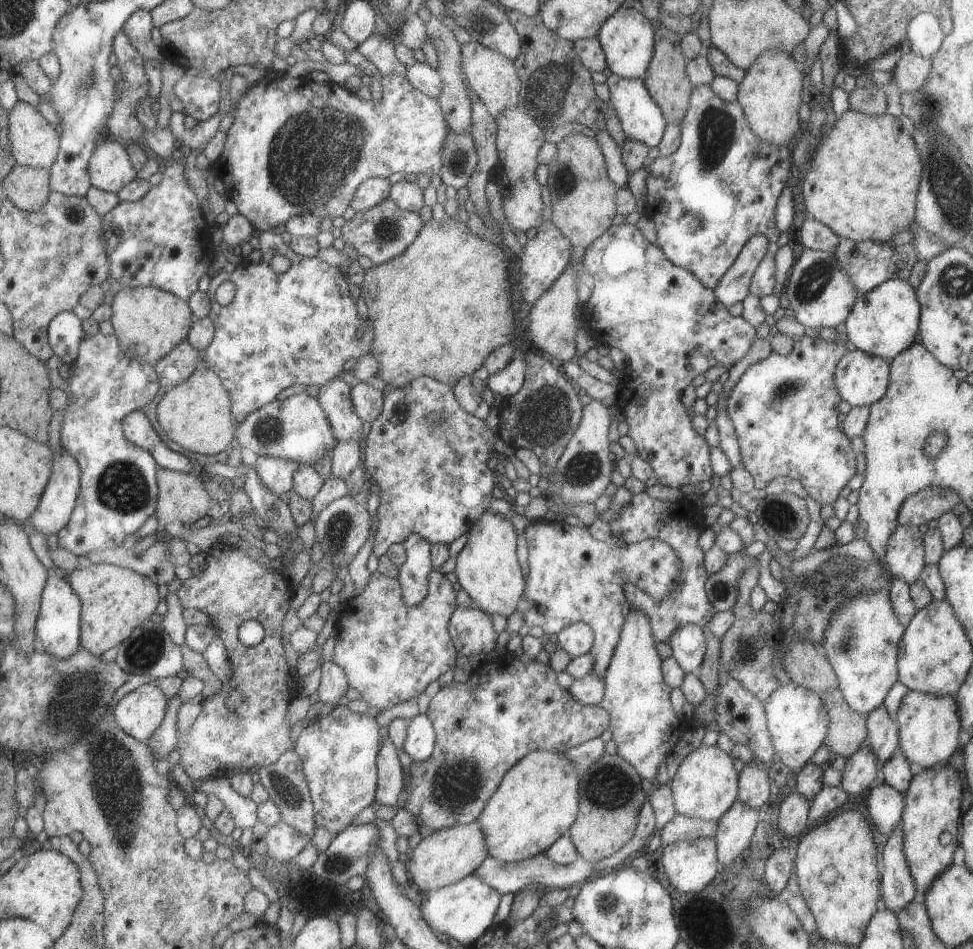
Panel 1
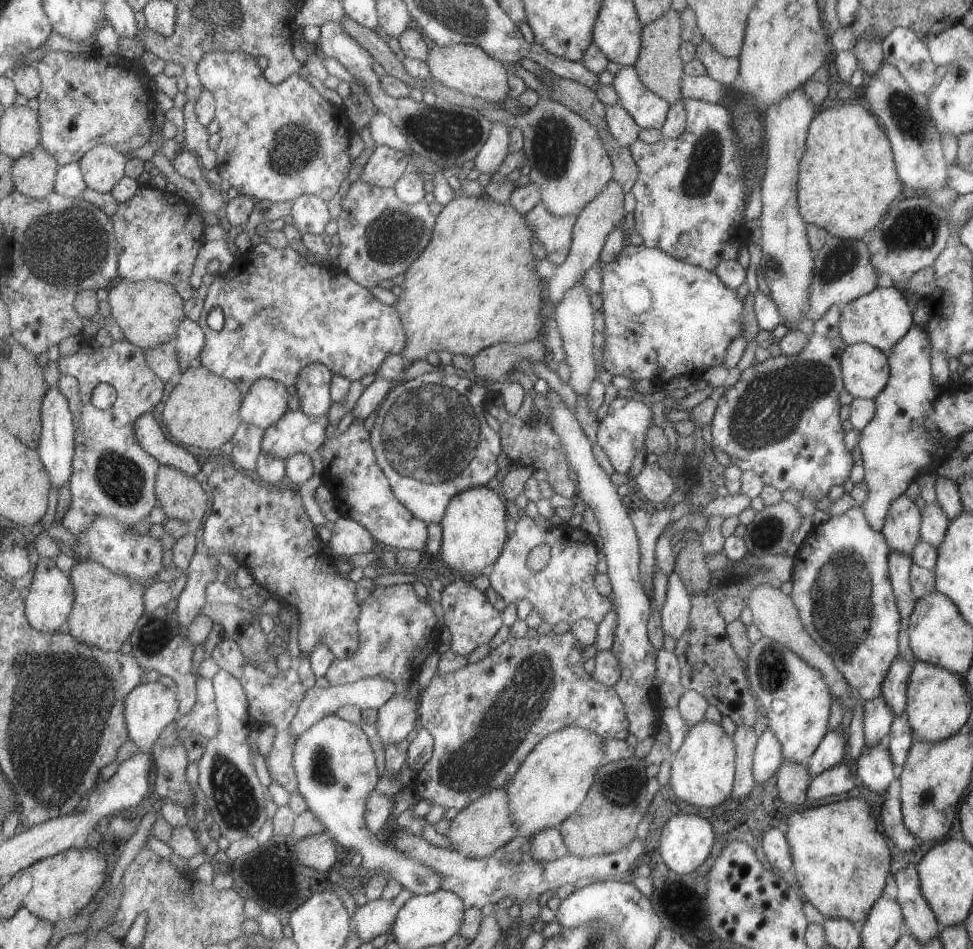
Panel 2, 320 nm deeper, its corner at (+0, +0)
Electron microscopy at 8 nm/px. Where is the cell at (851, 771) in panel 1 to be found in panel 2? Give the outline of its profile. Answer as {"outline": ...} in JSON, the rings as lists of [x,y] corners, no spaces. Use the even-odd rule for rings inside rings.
{"outline":[[[881,696],[863,702],[863,742],[865,746],[883,744],[894,720],[891,708]]]}

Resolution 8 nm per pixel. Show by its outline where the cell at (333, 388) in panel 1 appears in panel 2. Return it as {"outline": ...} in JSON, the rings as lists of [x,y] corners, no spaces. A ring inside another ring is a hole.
{"outline":[[[319,363],[307,366],[296,385],[303,412],[314,418],[325,414],[332,417],[331,410],[335,404],[331,393],[333,385],[334,372],[329,367]]]}

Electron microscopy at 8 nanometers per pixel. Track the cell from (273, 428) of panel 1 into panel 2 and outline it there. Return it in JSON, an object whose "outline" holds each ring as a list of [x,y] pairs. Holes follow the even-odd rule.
{"outline":[[[263,378],[255,382],[251,392],[244,396],[242,404],[242,422],[259,426],[266,431],[286,416],[289,408],[287,386],[277,380]]]}

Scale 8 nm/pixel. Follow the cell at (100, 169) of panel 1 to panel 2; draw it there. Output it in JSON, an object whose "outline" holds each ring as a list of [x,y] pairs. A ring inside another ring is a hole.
{"outline":[[[100,145],[80,161],[88,188],[102,194],[112,191],[126,177],[127,156],[117,147]]]}

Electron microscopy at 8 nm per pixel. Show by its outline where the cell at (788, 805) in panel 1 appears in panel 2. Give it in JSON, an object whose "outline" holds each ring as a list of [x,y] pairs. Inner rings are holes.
{"outline":[[[783,759],[776,772],[776,788],[781,802],[795,807],[803,804],[810,780],[806,766]]]}

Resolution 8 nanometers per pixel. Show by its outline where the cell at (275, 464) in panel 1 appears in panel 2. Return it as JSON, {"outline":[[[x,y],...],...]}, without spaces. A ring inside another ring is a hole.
{"outline":[[[302,409],[289,410],[281,421],[265,431],[262,451],[275,456],[275,458],[283,458],[283,460],[293,458],[295,454],[314,454],[327,442],[327,426],[329,426],[332,419],[327,414],[321,416],[321,418],[314,418],[305,414]]]}

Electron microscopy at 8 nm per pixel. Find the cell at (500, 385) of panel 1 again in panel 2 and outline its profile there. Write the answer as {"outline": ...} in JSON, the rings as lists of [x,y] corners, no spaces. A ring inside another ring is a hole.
{"outline":[[[424,373],[415,379],[395,383],[377,410],[375,423],[369,433],[375,463],[382,468],[383,474],[387,474],[386,478],[391,478],[395,494],[399,494],[398,502],[403,502],[407,511],[426,526],[441,522],[445,508],[455,494],[472,487],[485,486],[499,470],[495,459],[502,451],[500,437],[485,422],[486,394],[486,388],[478,381],[444,373]]]}

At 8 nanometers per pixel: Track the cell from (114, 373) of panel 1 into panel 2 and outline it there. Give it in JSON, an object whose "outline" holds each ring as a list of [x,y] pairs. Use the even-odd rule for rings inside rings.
{"outline":[[[84,338],[80,349],[72,356],[63,356],[57,363],[62,375],[73,376],[79,380],[81,386],[81,398],[83,398],[83,412],[81,412],[81,428],[76,433],[76,456],[74,458],[74,477],[71,478],[70,492],[72,503],[63,518],[64,527],[74,536],[83,536],[99,518],[117,518],[123,526],[133,526],[139,523],[141,518],[149,517],[149,513],[155,508],[157,497],[156,482],[162,464],[157,458],[149,454],[135,436],[135,421],[143,414],[149,413],[154,406],[163,400],[165,382],[159,378],[147,361],[147,354],[139,346],[128,339],[115,341],[111,346],[103,347],[93,339]],[[107,383],[114,387],[118,399],[107,410],[99,410],[93,406],[91,396],[93,389],[99,384]]]}

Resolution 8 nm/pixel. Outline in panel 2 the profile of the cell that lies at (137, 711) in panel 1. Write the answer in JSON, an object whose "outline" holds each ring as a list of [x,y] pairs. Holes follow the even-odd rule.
{"outline":[[[161,682],[142,683],[133,690],[126,701],[126,722],[130,731],[130,739],[143,752],[154,750],[163,730],[171,726],[179,716],[179,702],[175,689],[163,686]]]}

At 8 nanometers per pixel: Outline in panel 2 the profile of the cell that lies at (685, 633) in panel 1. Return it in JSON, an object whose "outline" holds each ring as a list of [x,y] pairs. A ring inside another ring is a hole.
{"outline":[[[673,572],[667,577],[667,592],[660,612],[663,634],[673,638],[675,642],[679,640],[687,626],[689,610],[691,610],[689,597],[678,574]]]}

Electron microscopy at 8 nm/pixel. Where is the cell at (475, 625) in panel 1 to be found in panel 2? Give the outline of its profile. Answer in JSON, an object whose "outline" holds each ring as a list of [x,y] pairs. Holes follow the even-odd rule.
{"outline":[[[457,578],[450,584],[445,584],[440,593],[443,625],[451,633],[451,652],[467,657],[479,645],[490,642],[502,626],[500,612],[489,604],[483,591],[475,589],[475,586],[469,586],[466,578]]]}

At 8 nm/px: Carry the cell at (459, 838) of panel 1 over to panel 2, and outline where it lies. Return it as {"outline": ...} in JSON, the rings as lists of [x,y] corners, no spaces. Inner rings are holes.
{"outline":[[[504,788],[491,790],[489,794],[483,794],[481,798],[477,798],[469,806],[459,810],[455,818],[451,820],[451,826],[446,834],[449,844],[451,844],[451,850],[468,859],[488,856],[516,836],[517,830],[511,822]]]}

